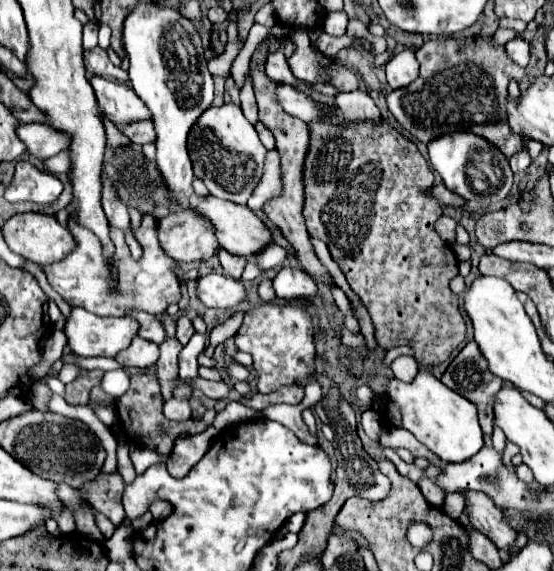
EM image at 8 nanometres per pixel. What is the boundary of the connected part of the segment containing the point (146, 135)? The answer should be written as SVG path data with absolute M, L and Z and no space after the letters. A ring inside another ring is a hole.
M137 120L135 124L119 124L119 130L125 132L125 136L133 144L145 144L145 142L155 142L155 130L151 120Z

